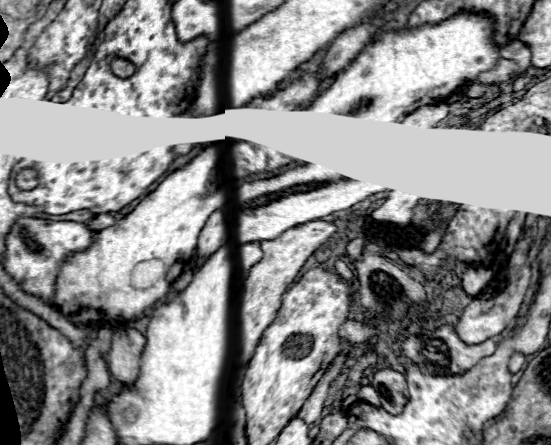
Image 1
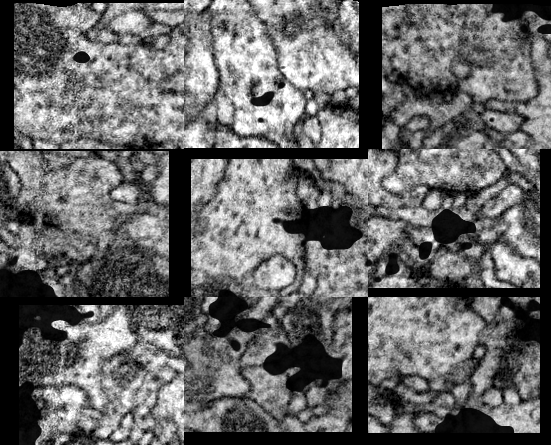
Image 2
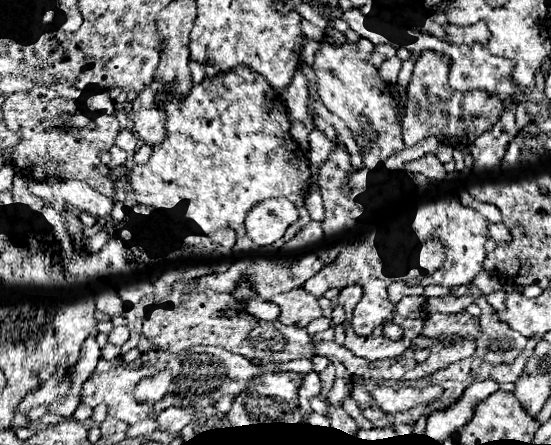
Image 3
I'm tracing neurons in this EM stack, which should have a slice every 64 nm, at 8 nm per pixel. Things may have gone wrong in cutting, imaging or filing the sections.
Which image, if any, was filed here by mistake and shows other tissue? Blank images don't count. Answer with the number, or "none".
1

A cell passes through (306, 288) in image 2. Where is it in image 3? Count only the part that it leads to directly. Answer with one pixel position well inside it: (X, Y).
(315, 204)

